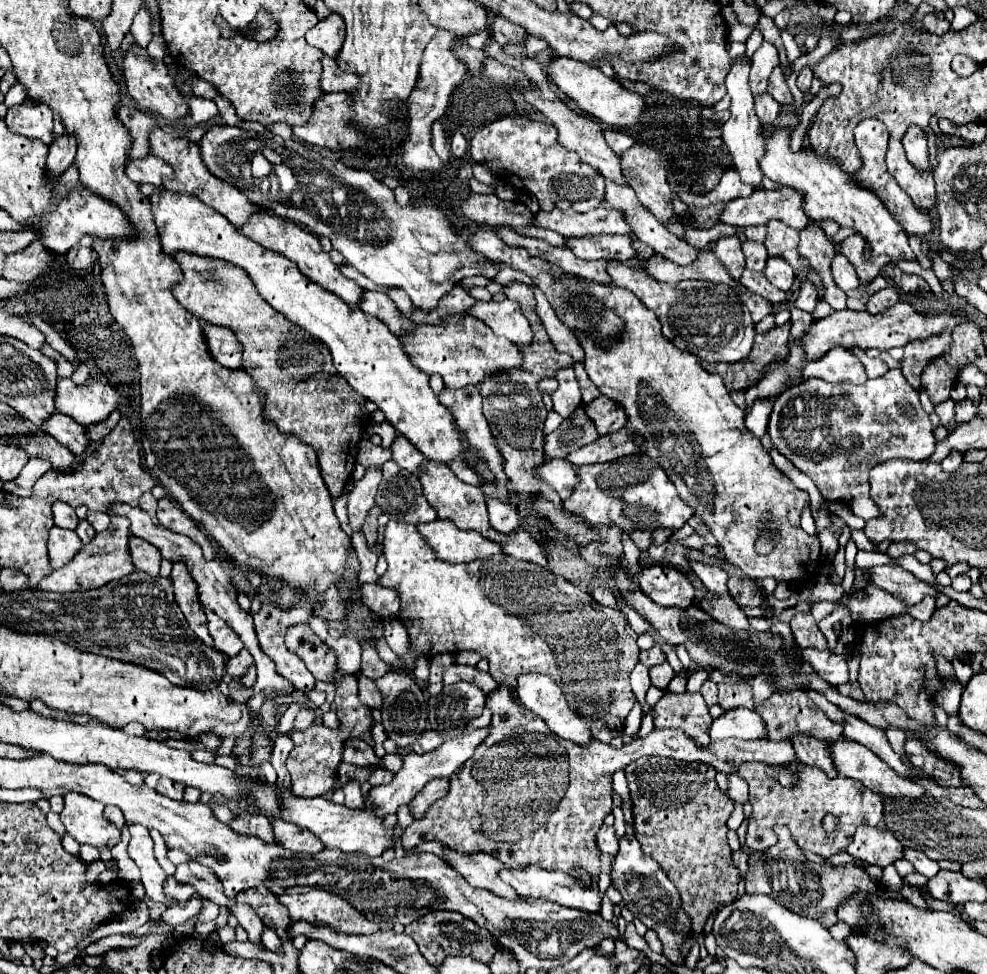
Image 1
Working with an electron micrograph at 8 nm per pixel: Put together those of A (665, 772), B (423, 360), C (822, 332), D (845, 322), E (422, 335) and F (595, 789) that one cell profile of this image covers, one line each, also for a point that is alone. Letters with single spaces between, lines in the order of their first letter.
A
B E
C D
F

